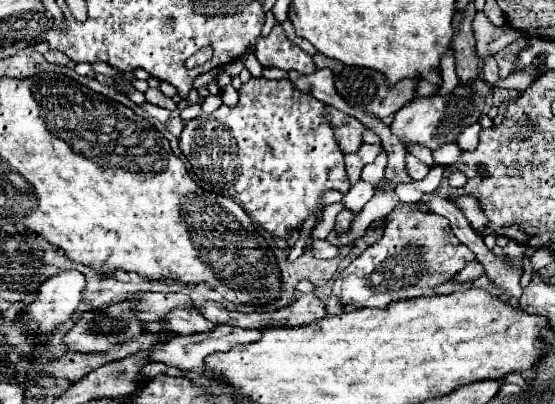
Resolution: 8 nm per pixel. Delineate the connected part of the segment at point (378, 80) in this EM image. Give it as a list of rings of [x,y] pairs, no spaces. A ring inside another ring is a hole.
[[[346,66],[346,68],[340,72],[340,76],[336,78],[336,90],[338,90],[338,94],[340,94],[350,106],[368,110],[368,112],[376,114],[378,118],[392,116],[392,114],[398,112],[402,106],[406,106],[406,104],[414,98],[416,88],[418,88],[418,78],[402,80],[402,82],[390,86],[390,84],[386,84],[384,74],[380,74],[378,70],[358,68],[358,66]]]

